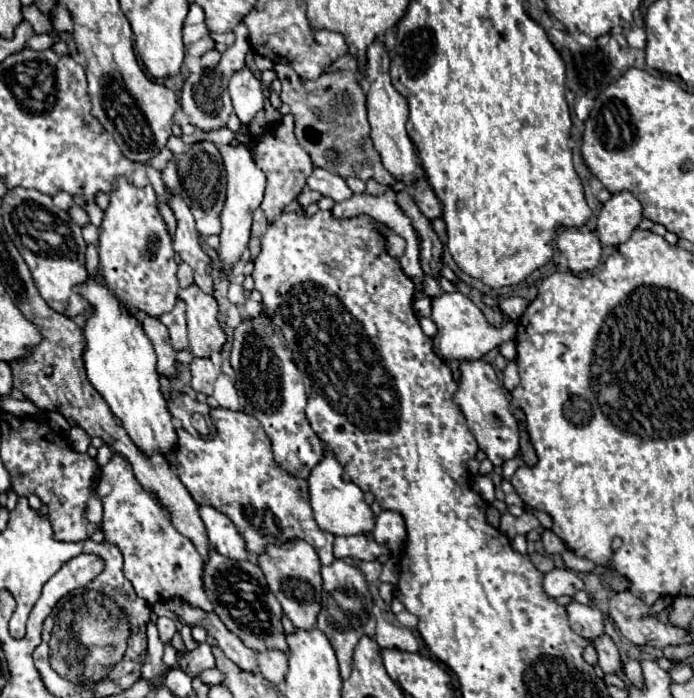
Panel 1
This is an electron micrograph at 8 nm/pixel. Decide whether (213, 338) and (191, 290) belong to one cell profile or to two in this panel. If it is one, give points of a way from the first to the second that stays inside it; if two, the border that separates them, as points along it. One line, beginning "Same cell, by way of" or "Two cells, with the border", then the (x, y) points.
Same cell, by way of (195, 328)

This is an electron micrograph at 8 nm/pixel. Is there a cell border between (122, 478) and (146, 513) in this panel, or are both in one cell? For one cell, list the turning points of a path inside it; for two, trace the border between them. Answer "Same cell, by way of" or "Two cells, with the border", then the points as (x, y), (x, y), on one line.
Same cell, by way of (135, 500), (143, 505)

